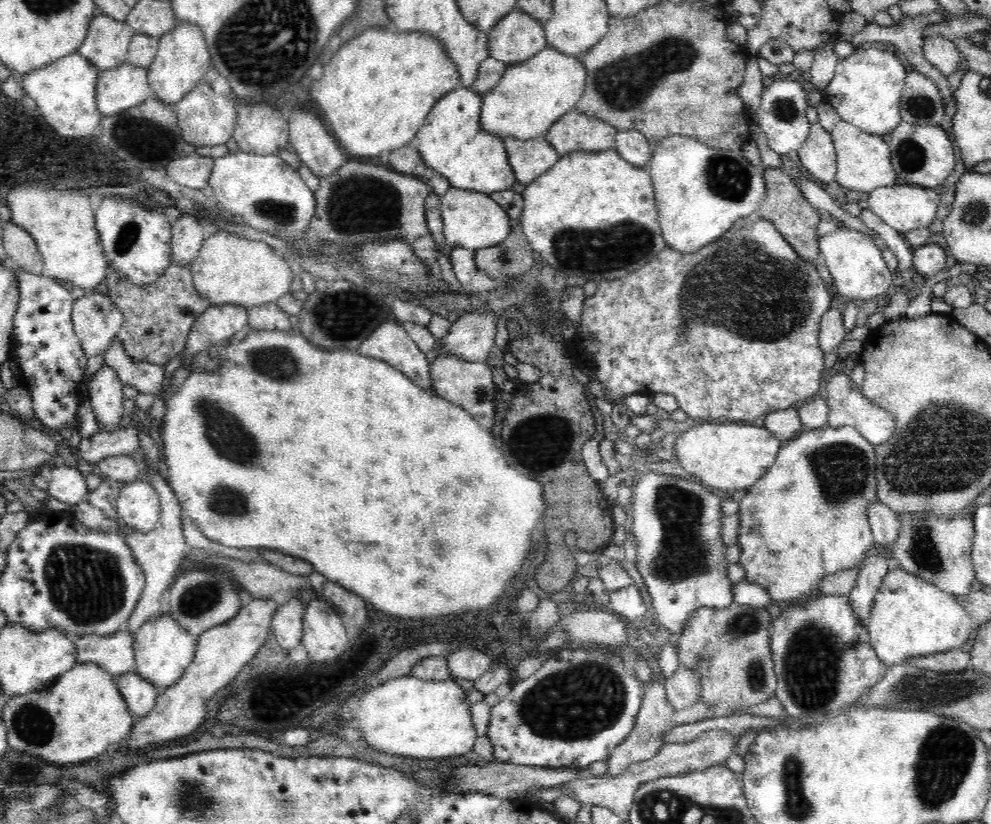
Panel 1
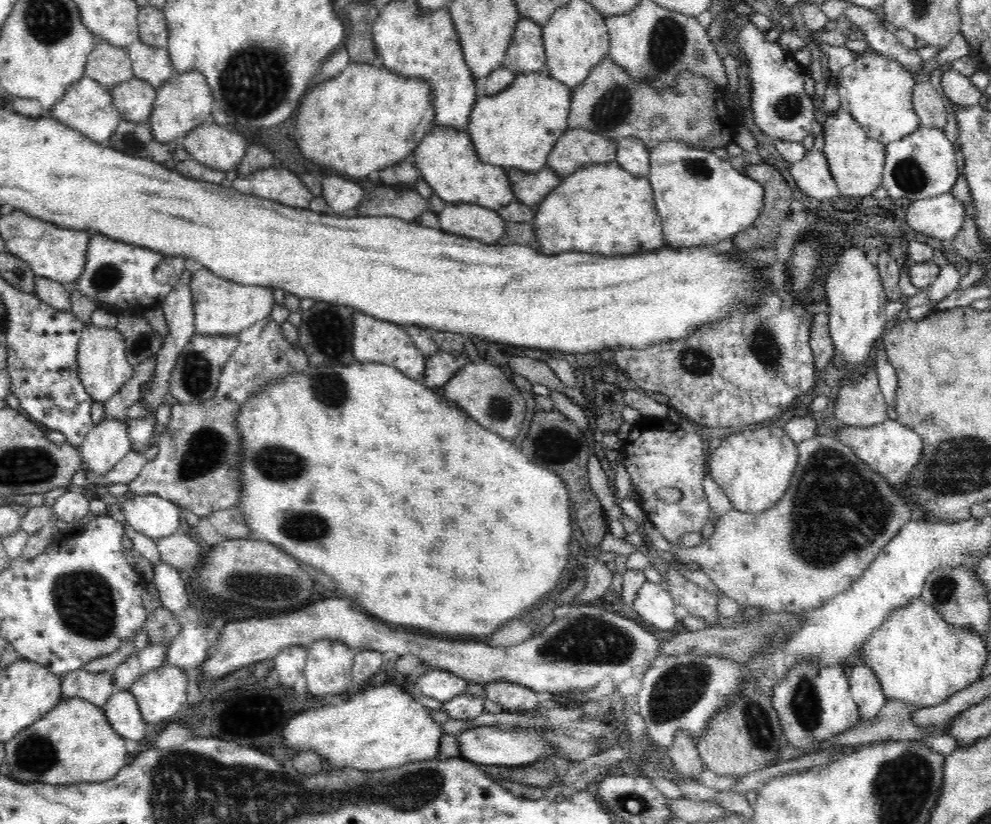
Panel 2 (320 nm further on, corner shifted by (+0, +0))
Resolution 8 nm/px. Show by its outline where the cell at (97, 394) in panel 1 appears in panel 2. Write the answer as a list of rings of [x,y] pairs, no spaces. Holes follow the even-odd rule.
[[[102,418],[96,425],[92,426],[92,430],[88,432],[88,436],[84,438],[79,448],[83,462],[88,464],[88,470],[96,476],[104,475],[112,470],[115,464],[118,464],[125,454],[132,451],[131,442],[129,439],[127,421],[114,420],[110,418]]]

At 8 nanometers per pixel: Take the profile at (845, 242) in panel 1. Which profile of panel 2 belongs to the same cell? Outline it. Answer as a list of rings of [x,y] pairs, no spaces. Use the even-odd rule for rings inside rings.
[[[853,246],[838,256],[831,266],[825,283],[825,295],[829,306],[829,333],[835,354],[842,358],[844,364],[851,364],[848,370],[856,370],[854,366],[870,360],[870,354],[886,333],[885,306],[888,297],[879,270],[868,261],[860,248]]]

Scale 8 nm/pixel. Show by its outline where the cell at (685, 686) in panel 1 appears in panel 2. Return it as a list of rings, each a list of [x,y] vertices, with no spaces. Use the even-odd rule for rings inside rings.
[[[681,731],[670,745],[668,757],[683,776],[700,776],[705,768],[697,744],[686,731]]]

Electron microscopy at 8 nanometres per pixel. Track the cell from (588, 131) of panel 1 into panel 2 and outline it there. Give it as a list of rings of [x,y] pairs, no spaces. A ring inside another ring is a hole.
[[[576,128],[560,136],[547,158],[547,166],[563,178],[579,172],[590,164],[607,164],[617,158],[617,141],[606,139],[596,132]]]

